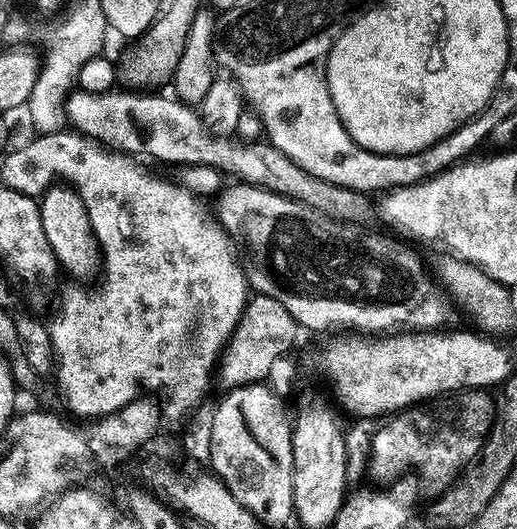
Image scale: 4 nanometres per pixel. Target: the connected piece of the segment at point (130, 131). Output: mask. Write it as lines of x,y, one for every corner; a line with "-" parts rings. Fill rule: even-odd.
82,90
72,91
69,97
69,122
74,131
90,136
92,140
98,140
109,148
128,153
136,158
148,158
152,156
155,160
165,160
174,166
186,166
188,164
204,164
213,166
228,177
240,176
240,181
257,188
267,188
270,192
276,192
290,200
301,202
305,206
313,206
313,210
321,210
321,214
329,214
338,220
345,220
348,224
366,225
367,208
363,205
364,193
354,192
352,188
337,186
333,182
325,182
297,166
277,146
269,142
248,142
238,138
232,138
227,134
216,134
207,127
202,115
192,105
184,104
182,100
174,95
150,96
147,90
135,90
139,92
84,92

